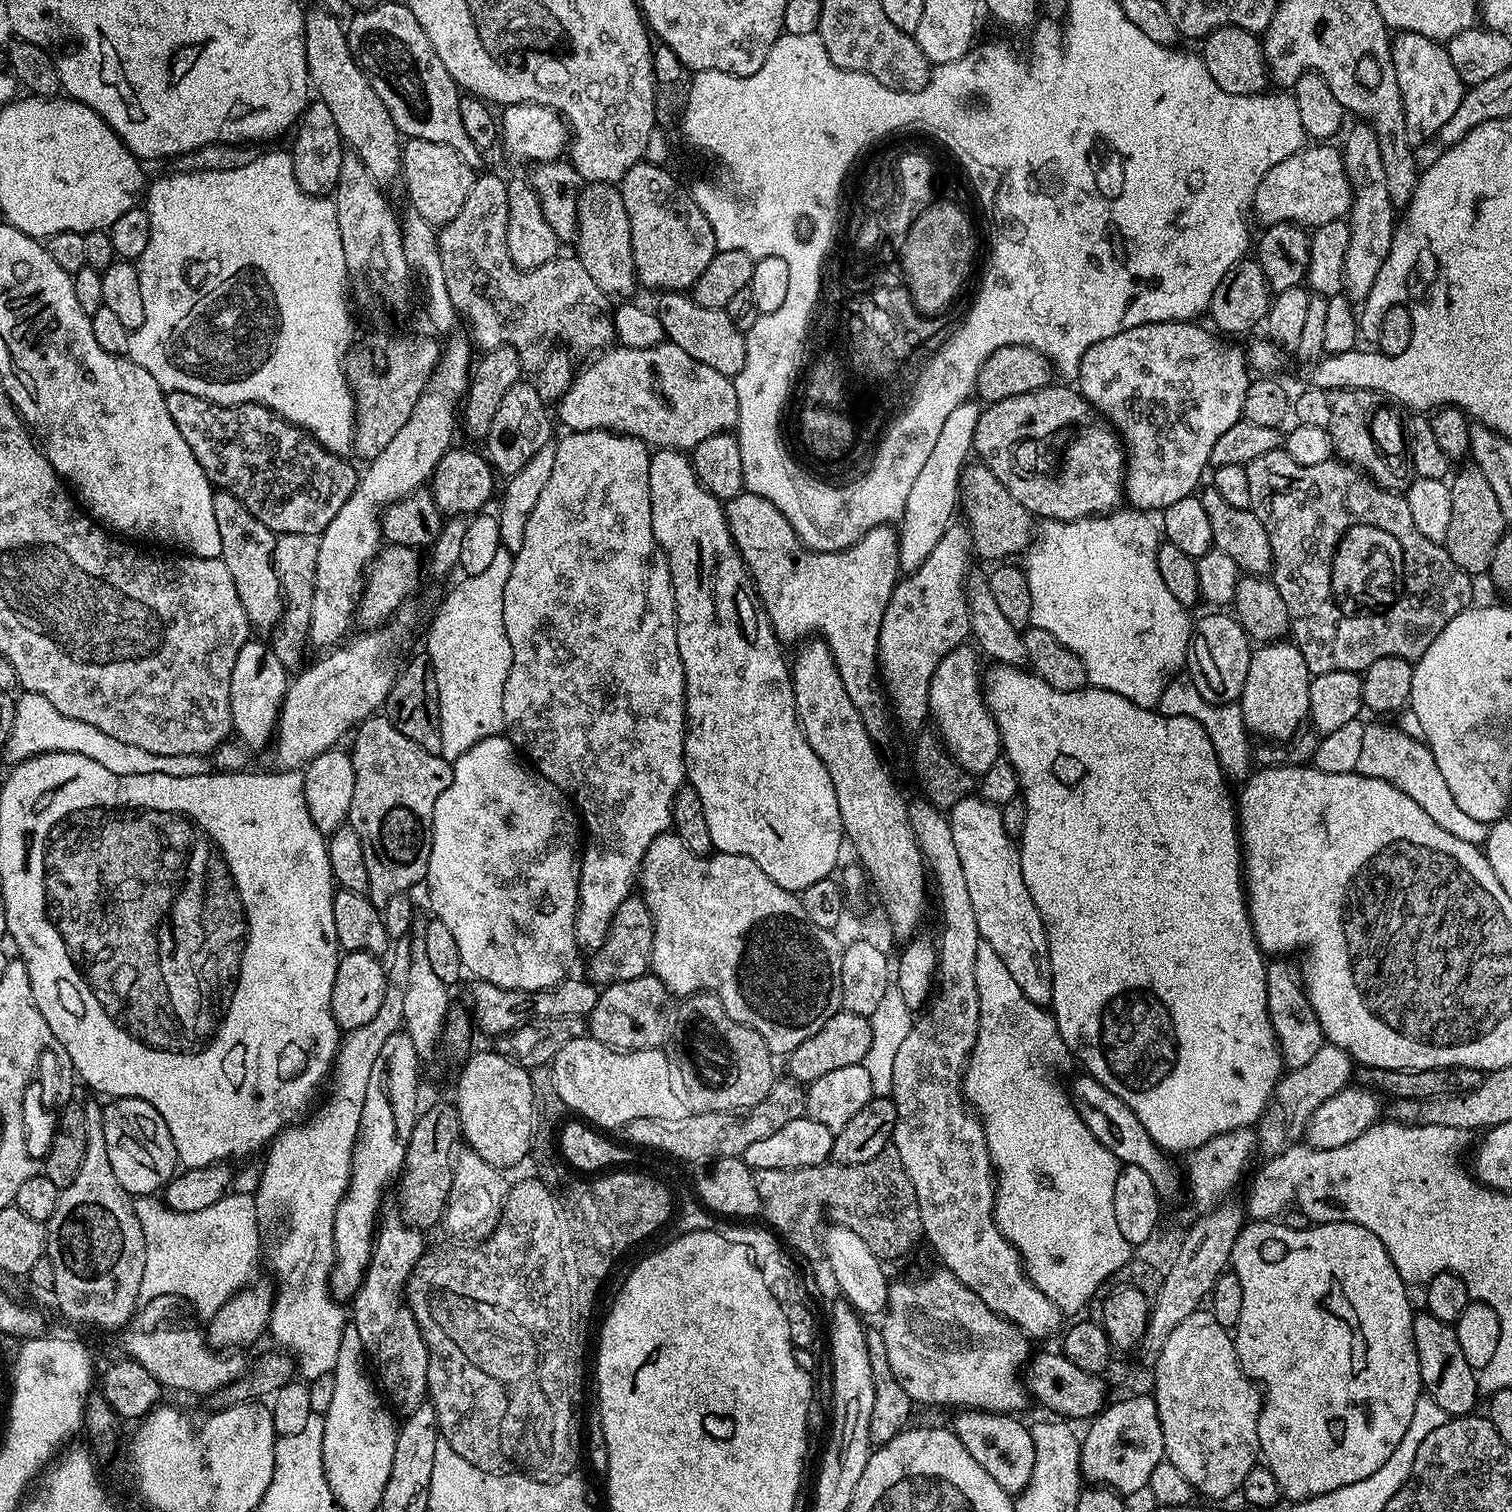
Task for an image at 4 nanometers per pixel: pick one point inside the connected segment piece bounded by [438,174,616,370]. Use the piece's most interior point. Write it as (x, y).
(556, 301)

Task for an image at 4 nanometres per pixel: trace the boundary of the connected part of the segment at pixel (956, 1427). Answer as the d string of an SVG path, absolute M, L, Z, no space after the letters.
M960 1410L950 1421L950 1427L956 1433L958 1442L966 1446L970 1458L1002 1486L1009 1494L1023 1492L1034 1472L1034 1438L1031 1427L1023 1424L1020 1418L1003 1412L986 1412L983 1410Z

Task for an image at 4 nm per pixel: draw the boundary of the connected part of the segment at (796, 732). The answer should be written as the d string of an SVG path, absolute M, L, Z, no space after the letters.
M663 448L653 451L648 461L650 466L650 518L654 538L668 558L668 569L674 586L674 602L676 603L676 633L678 634L678 654L684 667L684 714L686 731L684 733L684 771L687 783L698 790L698 798L702 798L702 814L706 814L706 826L710 829L710 842L717 853L730 856L744 856L752 860L778 886L788 892L801 893L806 886L814 886L814 882L822 882L833 875L836 863L840 860L840 847L845 847L846 837L842 826L842 814L838 814L838 797L834 794L834 782L830 782L830 774L826 774L826 766L822 766L822 758L814 754L810 742L806 742L806 734L800 725L794 702L792 689L792 673L789 661L784 661L785 649L782 642L772 629L768 615L756 595L756 586L748 574L748 568L741 558L739 550L728 529L728 519L724 516L724 504L717 500L700 485L696 477L696 469L692 461L683 451L674 448Z

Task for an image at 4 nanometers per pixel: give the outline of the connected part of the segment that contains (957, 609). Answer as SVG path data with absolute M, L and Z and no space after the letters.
M959 523L948 525L946 534L938 538L938 546L930 550L922 566L897 579L890 602L886 602L886 614L882 614L876 655L878 676L895 723L911 734L919 733L929 719L930 678L934 678L938 662L942 662L950 650L961 647L972 631L966 587L970 579L970 533L963 523Z

